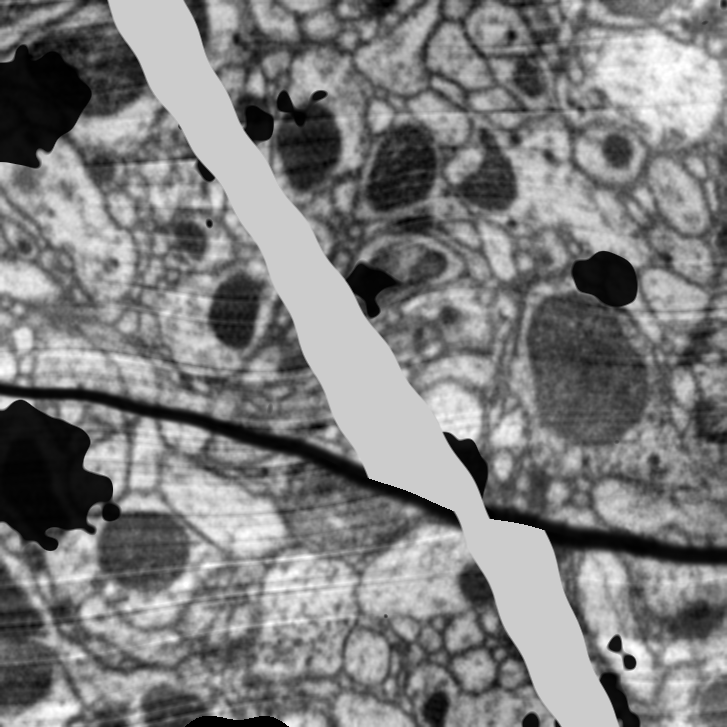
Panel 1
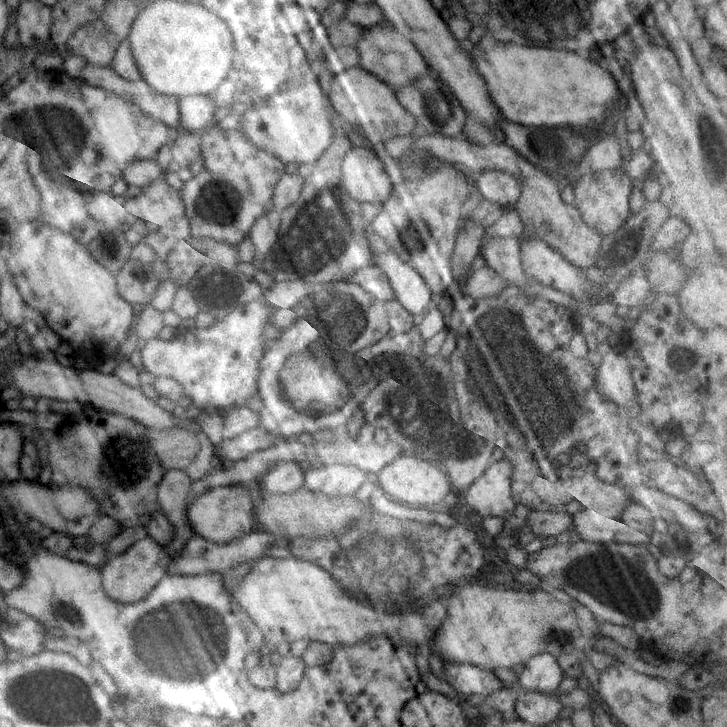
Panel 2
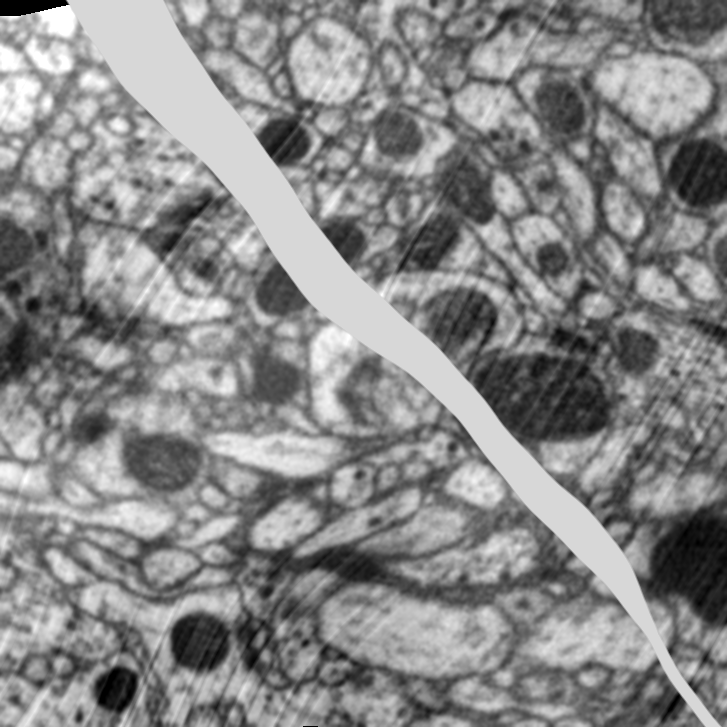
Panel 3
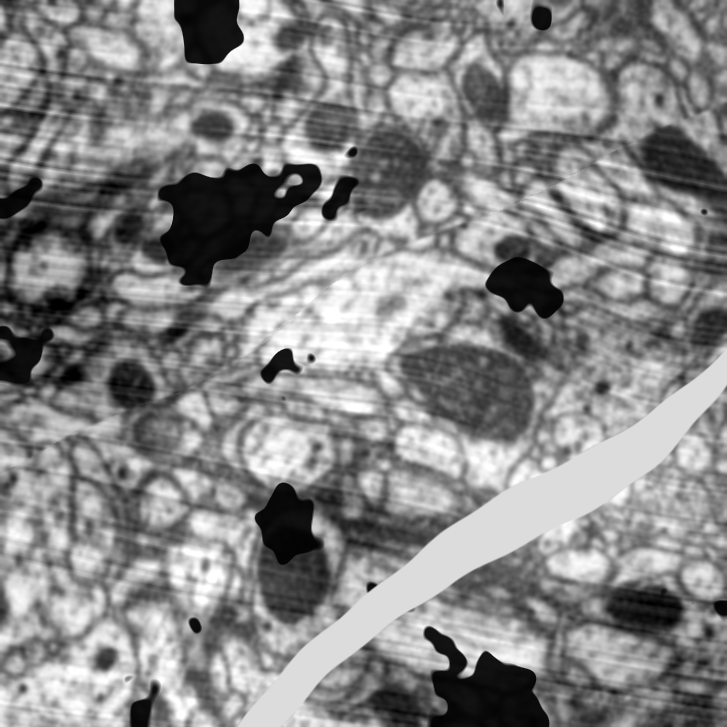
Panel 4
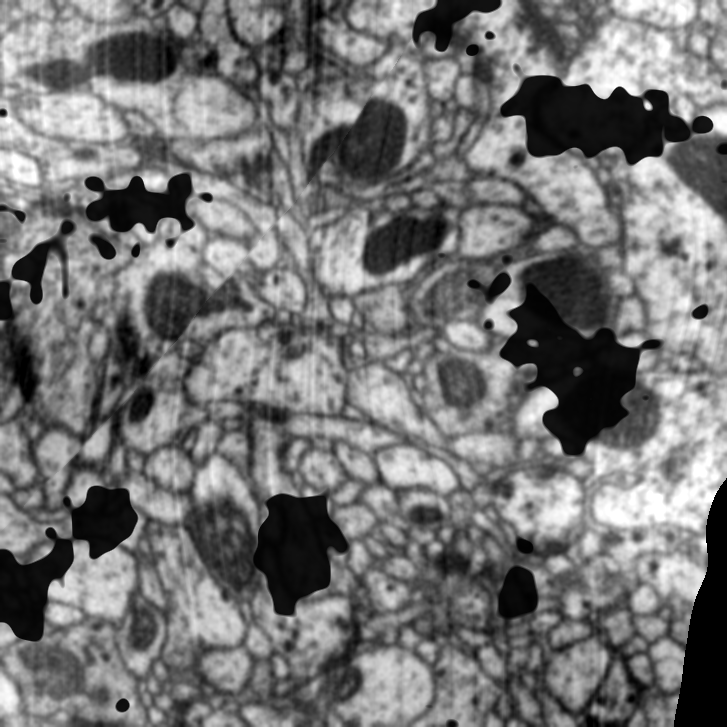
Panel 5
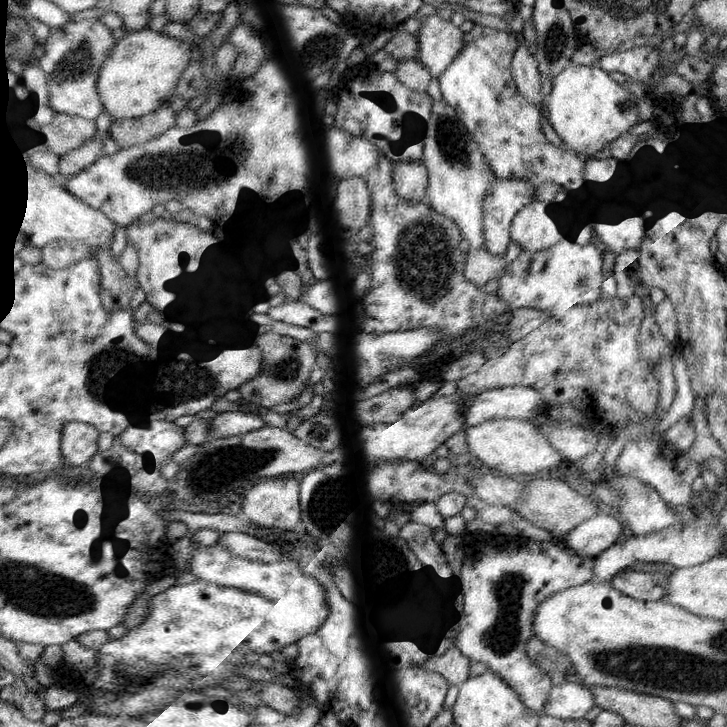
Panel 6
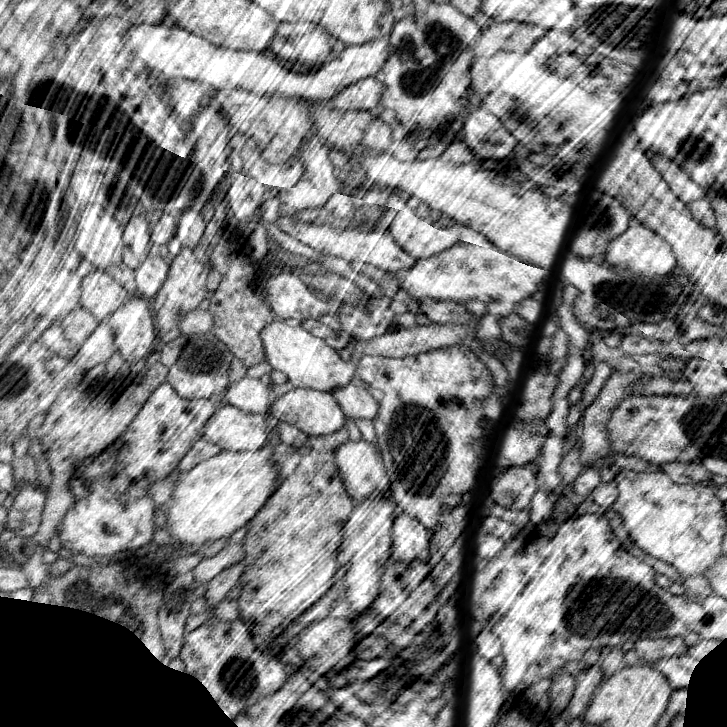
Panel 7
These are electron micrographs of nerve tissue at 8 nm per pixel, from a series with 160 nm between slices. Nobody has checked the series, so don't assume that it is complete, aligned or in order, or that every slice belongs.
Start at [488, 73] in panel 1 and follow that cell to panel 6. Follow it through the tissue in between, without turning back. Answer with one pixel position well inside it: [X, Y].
[481, 84]

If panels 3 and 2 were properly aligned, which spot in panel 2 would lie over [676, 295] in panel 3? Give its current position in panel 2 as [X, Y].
[539, 256]

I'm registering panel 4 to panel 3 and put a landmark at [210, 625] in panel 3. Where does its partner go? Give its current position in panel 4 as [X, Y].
[200, 592]

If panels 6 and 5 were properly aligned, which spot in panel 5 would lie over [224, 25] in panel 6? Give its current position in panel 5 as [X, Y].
[512, 699]

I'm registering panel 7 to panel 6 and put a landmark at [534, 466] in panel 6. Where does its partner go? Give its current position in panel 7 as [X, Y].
[359, 183]

